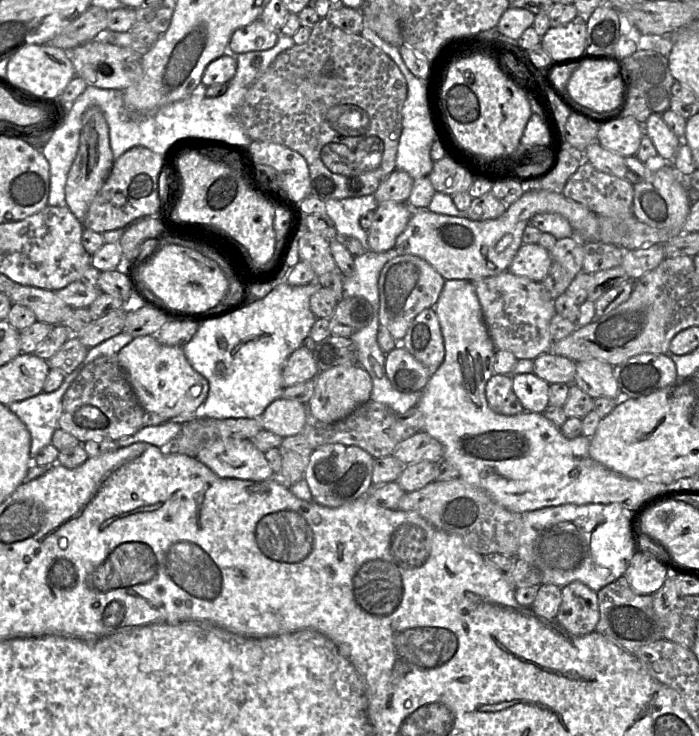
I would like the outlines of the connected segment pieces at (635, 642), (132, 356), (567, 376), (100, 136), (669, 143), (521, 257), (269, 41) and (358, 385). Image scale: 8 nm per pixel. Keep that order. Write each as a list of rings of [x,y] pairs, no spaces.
[[[625,576],[606,585],[598,595],[599,621],[595,627],[603,635],[628,653],[633,654],[644,645],[664,639],[663,627],[653,608],[653,595],[636,593]]]
[[[139,336],[134,337],[117,353],[117,361],[127,373],[145,412],[154,412],[161,416],[197,413],[206,400],[209,383],[192,368],[182,348],[164,345],[154,336]]]
[[[545,353],[533,360],[533,373],[549,384],[573,384],[576,362],[560,355]]]
[[[89,106],[82,114],[79,147],[65,183],[67,207],[80,222],[83,222],[91,201],[107,179],[113,162],[109,131],[103,112],[98,106]]]
[[[651,114],[643,126],[644,134],[653,142],[660,162],[670,162],[673,165],[673,159],[682,144],[682,139],[671,131],[659,114]]]
[[[523,244],[515,255],[509,272],[541,283],[548,275],[553,264],[549,251],[538,244]]]
[[[258,19],[233,32],[228,52],[236,56],[245,52],[269,50],[276,45],[279,35],[279,32],[268,30]]]
[[[359,364],[339,365],[320,371],[314,381],[314,393],[307,407],[311,414],[323,423],[331,424],[342,420],[360,405],[370,401],[372,380],[368,372]]]

